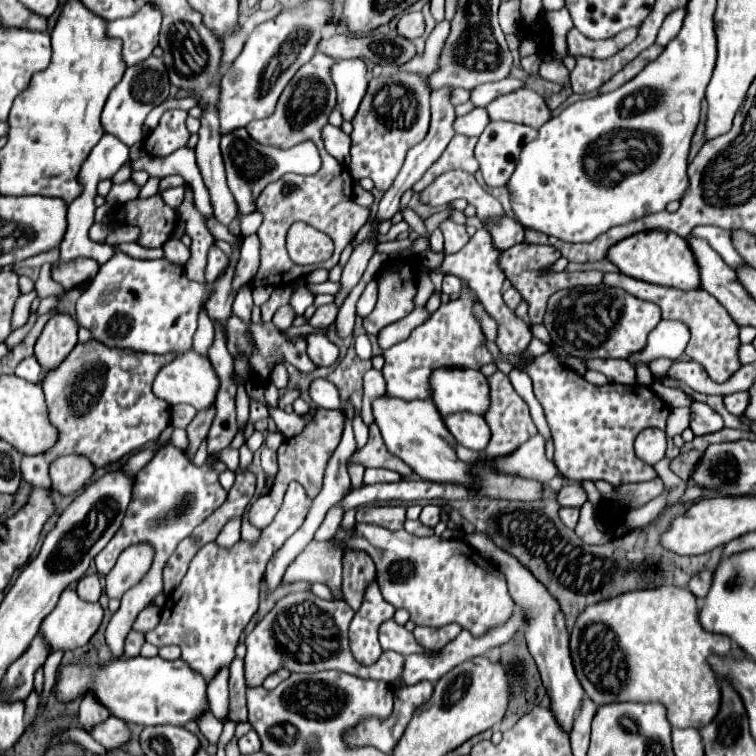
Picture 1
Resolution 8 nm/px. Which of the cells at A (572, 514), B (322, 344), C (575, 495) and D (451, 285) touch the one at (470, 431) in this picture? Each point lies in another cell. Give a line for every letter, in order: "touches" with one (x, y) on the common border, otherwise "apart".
A: apart
B: apart
C: apart
D: apart

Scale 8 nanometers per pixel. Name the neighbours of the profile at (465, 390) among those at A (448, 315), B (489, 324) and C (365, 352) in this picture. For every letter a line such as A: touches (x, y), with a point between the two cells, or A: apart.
A: touches (446, 367)
B: apart
C: apart

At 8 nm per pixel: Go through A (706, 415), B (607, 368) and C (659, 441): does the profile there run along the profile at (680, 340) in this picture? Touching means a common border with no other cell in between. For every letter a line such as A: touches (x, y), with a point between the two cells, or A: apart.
A: apart
B: touches (630, 363)
C: apart

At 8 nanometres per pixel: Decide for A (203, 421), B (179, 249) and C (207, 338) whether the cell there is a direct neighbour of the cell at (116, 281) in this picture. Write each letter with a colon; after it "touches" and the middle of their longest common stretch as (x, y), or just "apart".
A: apart
B: touches (172, 262)
C: touches (196, 328)

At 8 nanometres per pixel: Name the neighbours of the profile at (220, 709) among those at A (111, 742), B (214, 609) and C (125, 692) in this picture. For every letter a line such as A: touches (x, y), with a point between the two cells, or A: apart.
A: apart
B: touches (216, 671)
C: touches (207, 697)

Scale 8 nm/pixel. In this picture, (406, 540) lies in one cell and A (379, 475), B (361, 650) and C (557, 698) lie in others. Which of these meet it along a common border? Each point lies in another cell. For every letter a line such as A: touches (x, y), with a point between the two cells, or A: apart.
A: apart
B: touches (382, 596)
C: touches (498, 569)

